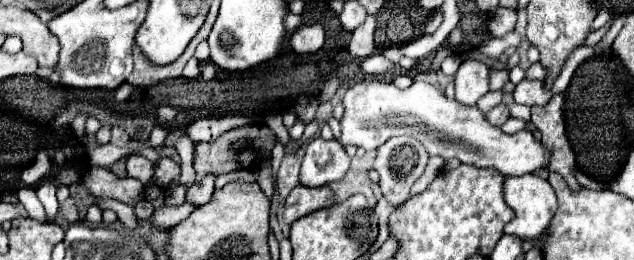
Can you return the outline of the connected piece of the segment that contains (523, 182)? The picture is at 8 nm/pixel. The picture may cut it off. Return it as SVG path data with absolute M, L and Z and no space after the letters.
M524 174L524 176L518 176L518 178L506 178L504 196L506 196L508 206L516 212L514 220L504 228L504 234L518 236L520 240L538 242L540 236L548 230L550 220L552 220L552 216L556 214L556 208L558 208L556 194L550 188L548 180L540 178L538 174Z

